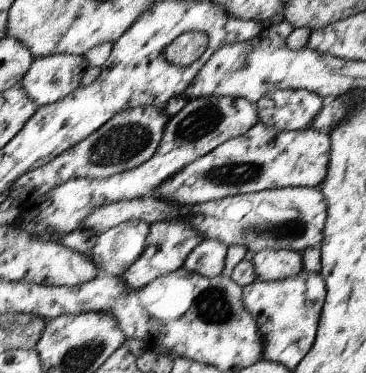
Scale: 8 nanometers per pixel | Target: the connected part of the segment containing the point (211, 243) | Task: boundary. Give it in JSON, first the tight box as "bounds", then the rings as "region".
{"bounds":[182,238,228,278],"region":[[[205,238],[193,248],[182,267],[188,272],[212,278],[222,274],[227,252],[228,247],[218,240]]]}

